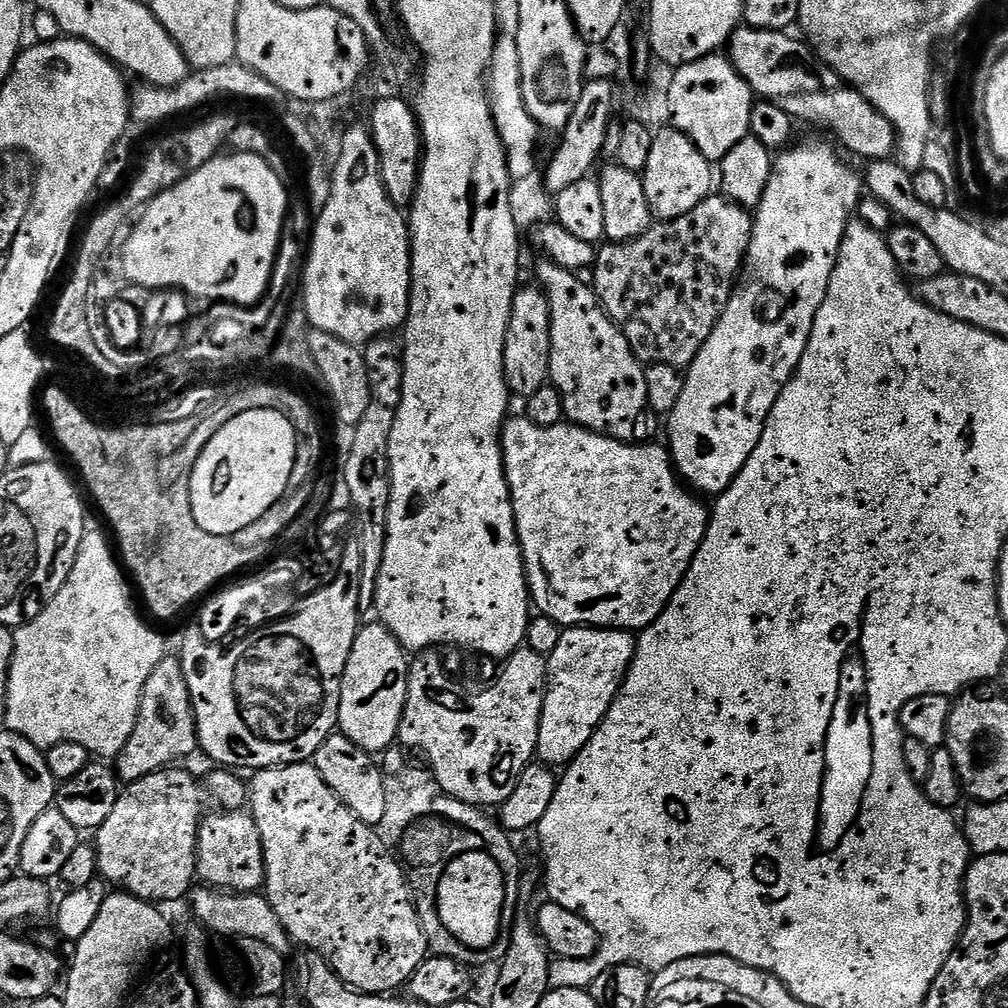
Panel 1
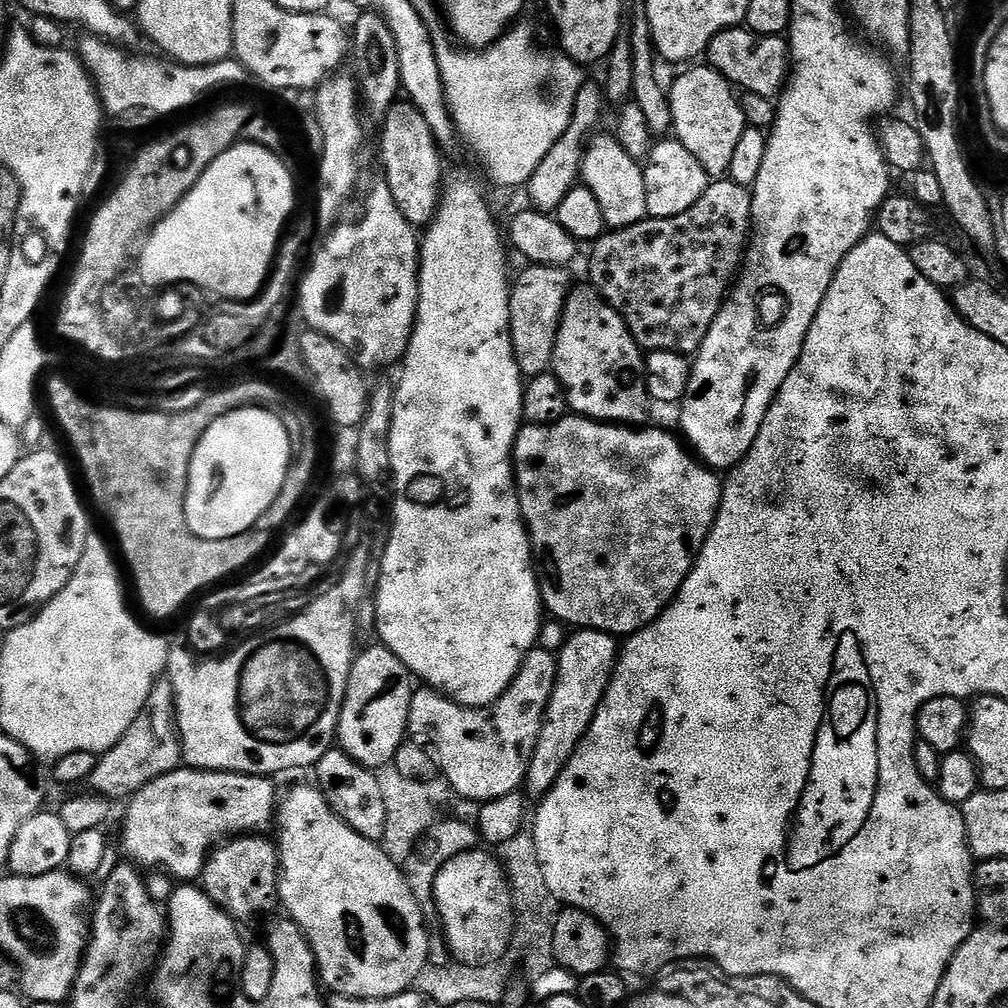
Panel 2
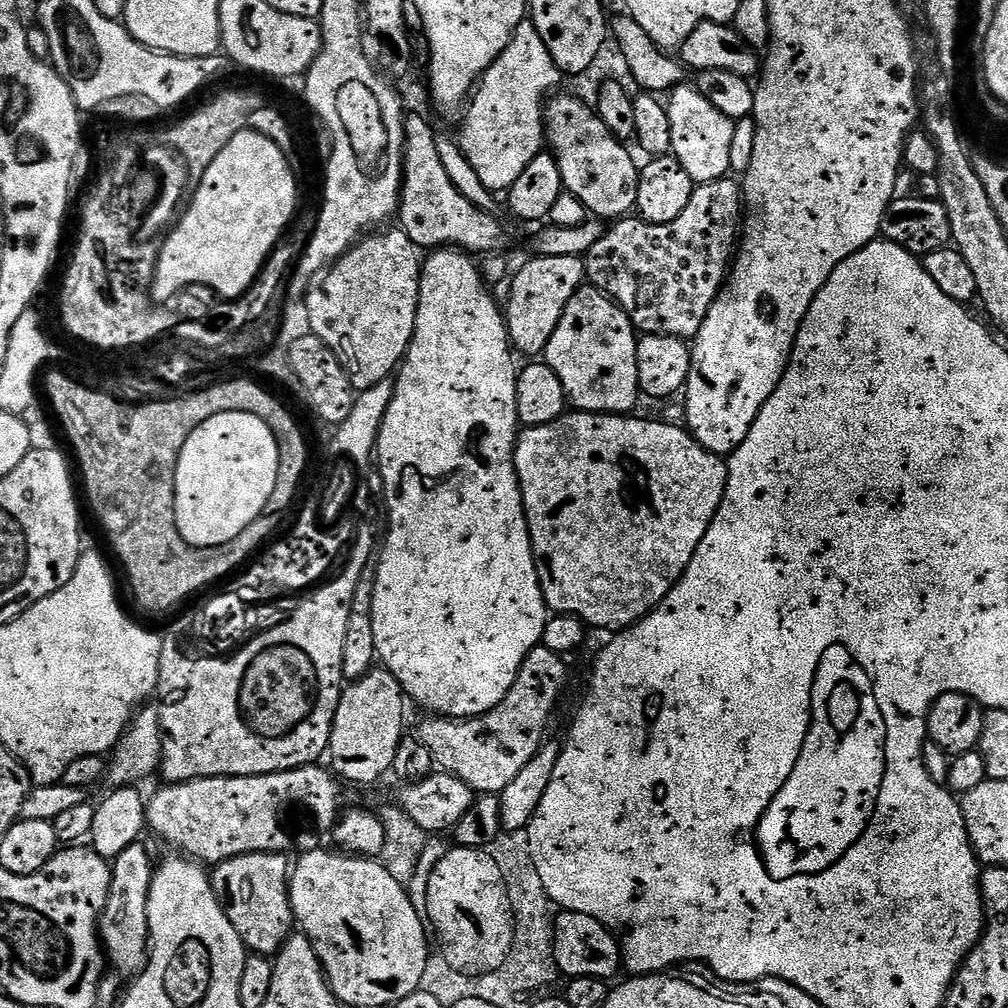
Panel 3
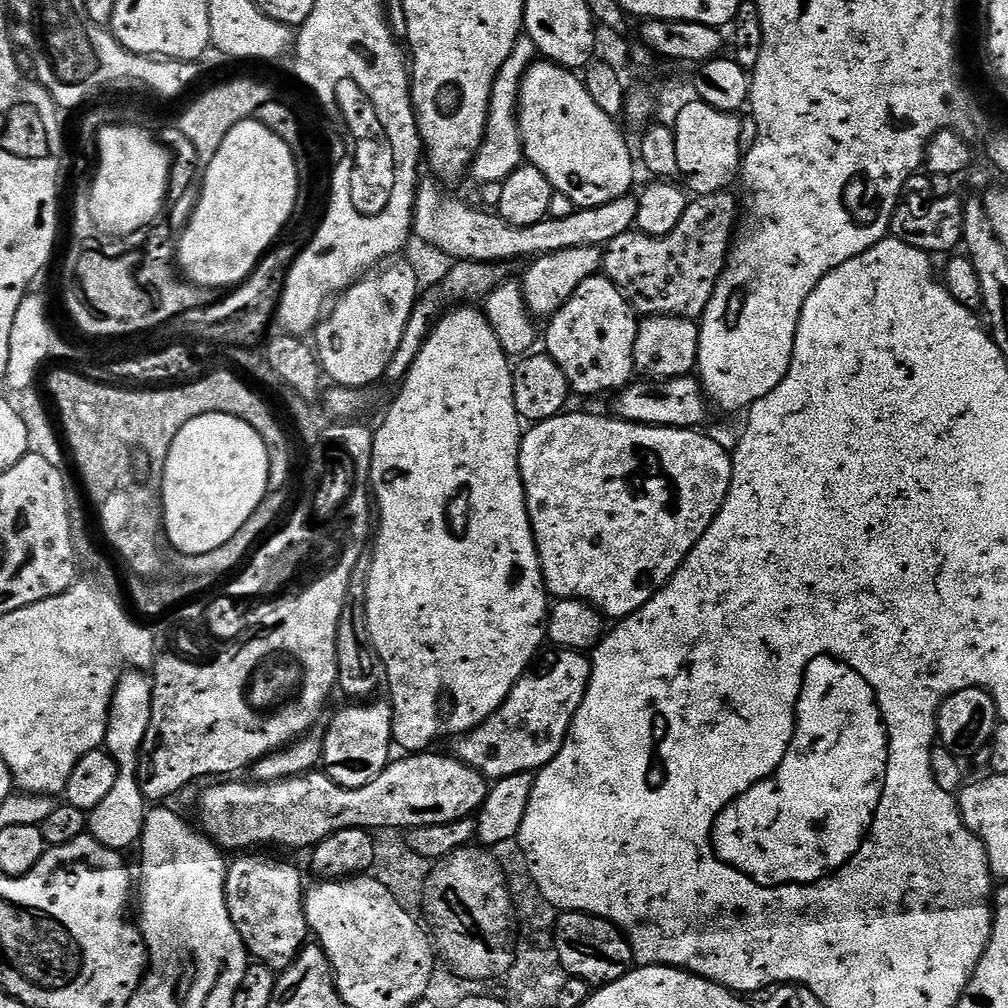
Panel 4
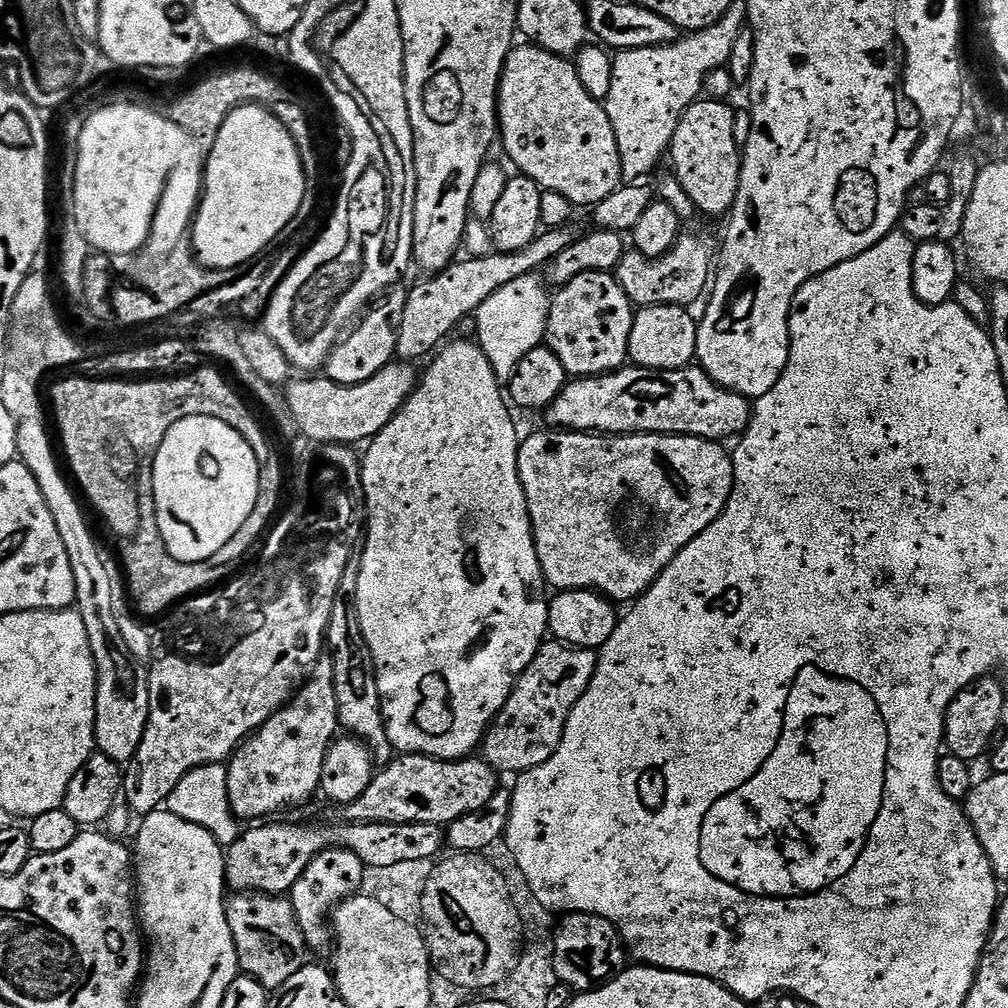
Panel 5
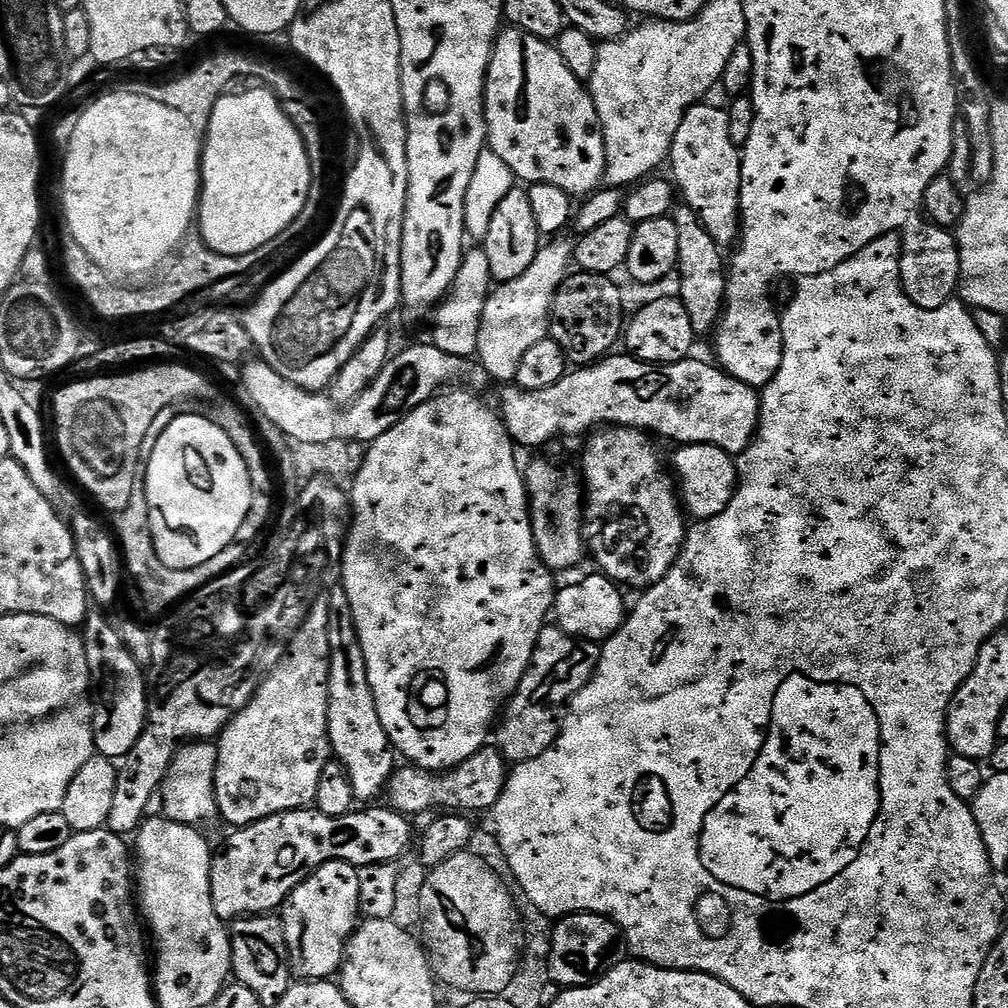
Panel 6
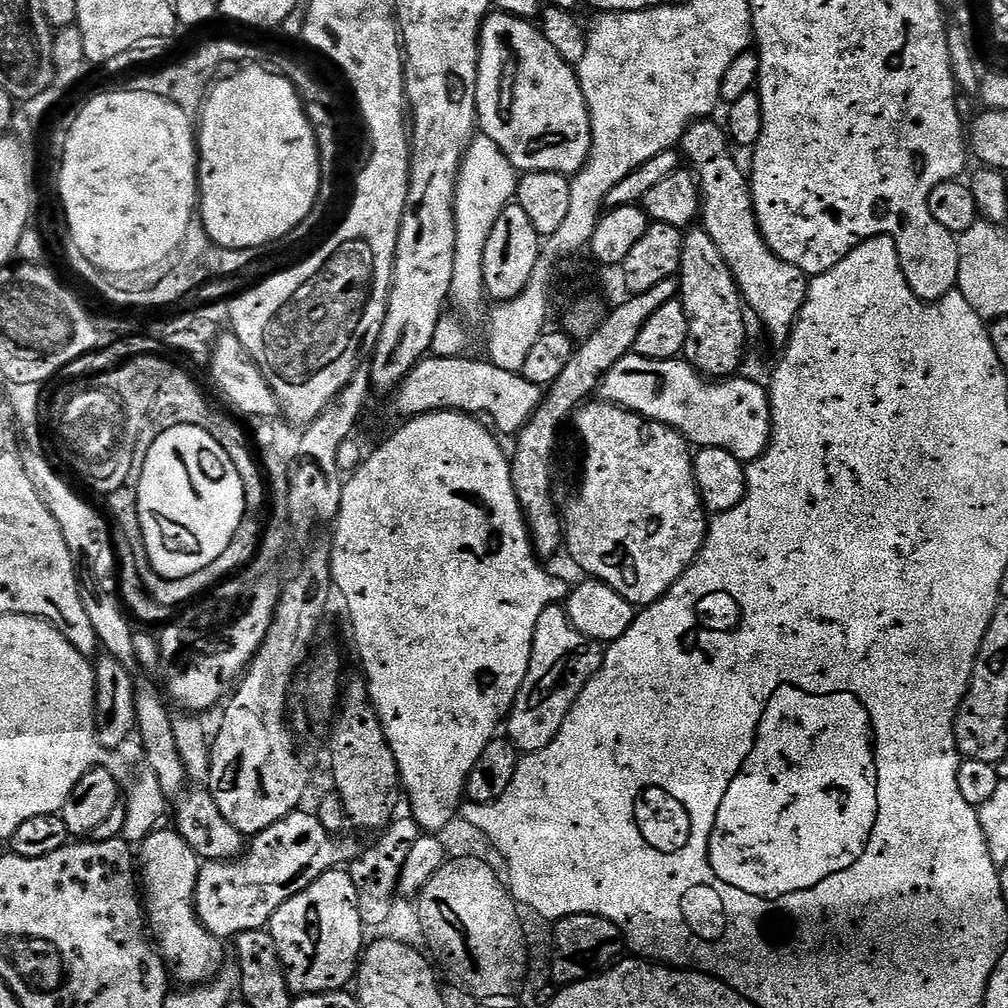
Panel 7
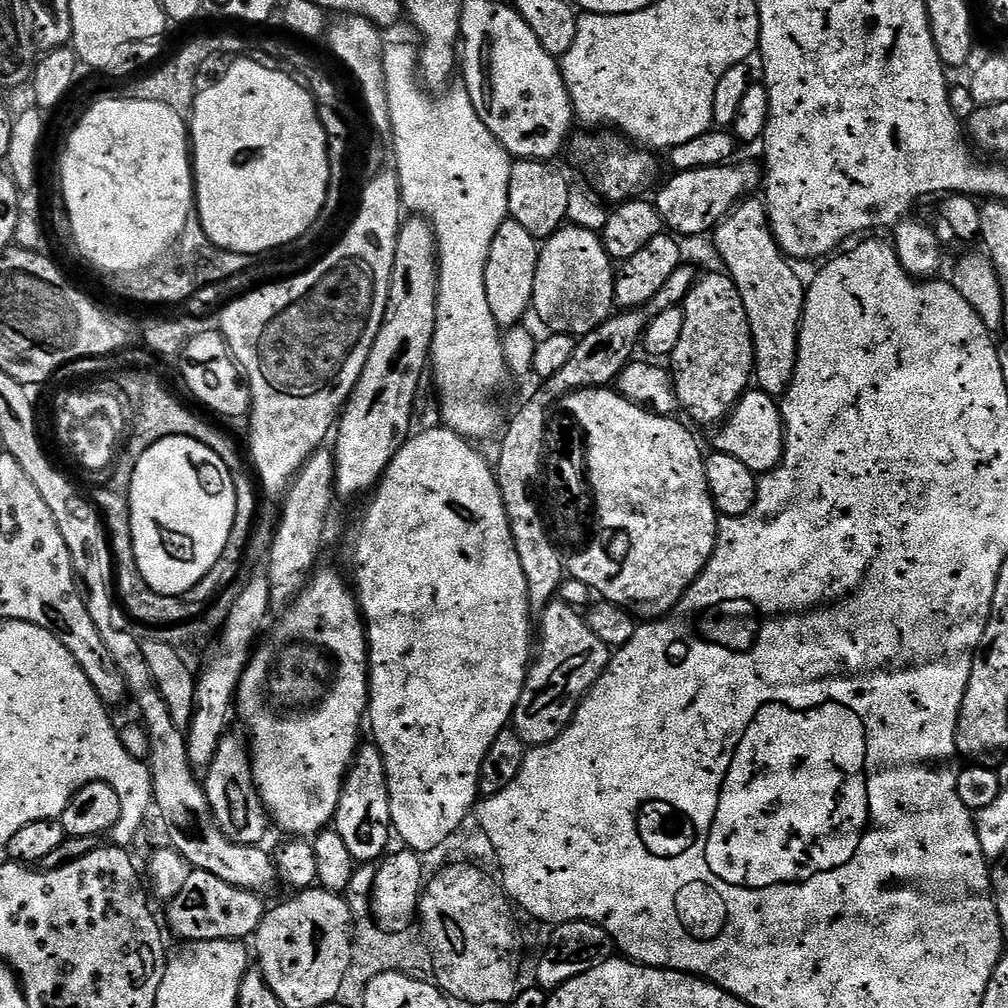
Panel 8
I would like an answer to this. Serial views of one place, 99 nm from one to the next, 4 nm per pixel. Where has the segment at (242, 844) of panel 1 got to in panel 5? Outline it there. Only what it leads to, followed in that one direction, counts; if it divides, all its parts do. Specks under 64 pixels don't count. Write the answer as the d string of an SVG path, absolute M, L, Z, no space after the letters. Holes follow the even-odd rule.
M237 892L227 897L226 918L230 922L230 934L234 934L234 946L238 950L238 962L243 975L253 976L266 989L278 990L286 982L290 982L290 978L294 978L298 970L304 968L304 955L309 955L310 949L304 942L291 899L268 896L264 892Z

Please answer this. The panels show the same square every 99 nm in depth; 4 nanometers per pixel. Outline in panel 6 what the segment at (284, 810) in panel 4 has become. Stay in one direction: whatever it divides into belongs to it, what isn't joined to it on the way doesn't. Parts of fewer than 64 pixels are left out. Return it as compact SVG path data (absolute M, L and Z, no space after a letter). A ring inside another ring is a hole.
M485 746L466 758L466 762L447 769L443 774L432 775L415 766L397 767L389 779L386 799L395 811L402 812L409 818L428 809L447 810L452 814L484 814L494 806L494 802L498 802L508 781L509 771L509 761L500 753L499 747Z

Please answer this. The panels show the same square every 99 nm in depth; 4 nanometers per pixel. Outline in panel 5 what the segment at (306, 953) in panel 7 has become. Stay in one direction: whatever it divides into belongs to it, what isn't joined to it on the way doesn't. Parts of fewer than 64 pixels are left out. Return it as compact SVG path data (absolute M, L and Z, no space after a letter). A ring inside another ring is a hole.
M325 848L322 854L318 854L310 862L310 866L306 866L306 870L302 874L302 878L298 878L298 882L292 887L290 899L294 906L294 914L298 918L298 926L304 935L304 942L309 949L324 948L333 943L334 936L330 931L330 917L332 909L340 905L340 901L347 900L350 896L355 896L365 887L364 874L366 866L362 862L362 858L358 858L358 854L354 854L345 848Z

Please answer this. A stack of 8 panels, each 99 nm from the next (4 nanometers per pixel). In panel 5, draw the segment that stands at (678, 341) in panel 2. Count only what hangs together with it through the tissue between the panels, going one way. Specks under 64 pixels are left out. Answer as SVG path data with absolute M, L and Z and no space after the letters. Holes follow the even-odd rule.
M685 231L664 256L658 260L648 260L635 250L625 251L624 256L614 269L616 280L622 286L633 305L640 308L650 306L678 306L688 308L705 295L714 272L714 261L718 256L718 240L710 233L699 236L696 232Z

